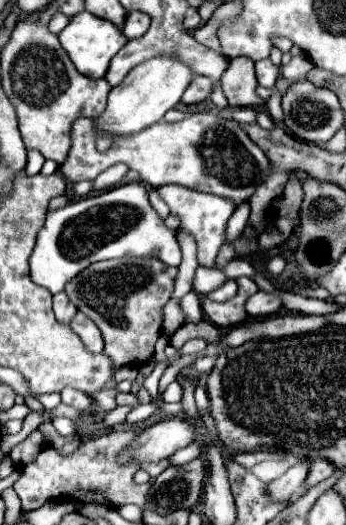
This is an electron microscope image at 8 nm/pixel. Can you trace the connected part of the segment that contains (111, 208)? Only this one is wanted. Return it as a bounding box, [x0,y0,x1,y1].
[30,183,182,293]

